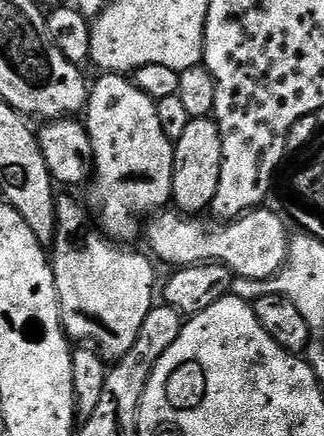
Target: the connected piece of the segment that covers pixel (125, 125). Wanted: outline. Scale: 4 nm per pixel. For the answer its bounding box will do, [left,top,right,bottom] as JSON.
[84,72,174,243]

